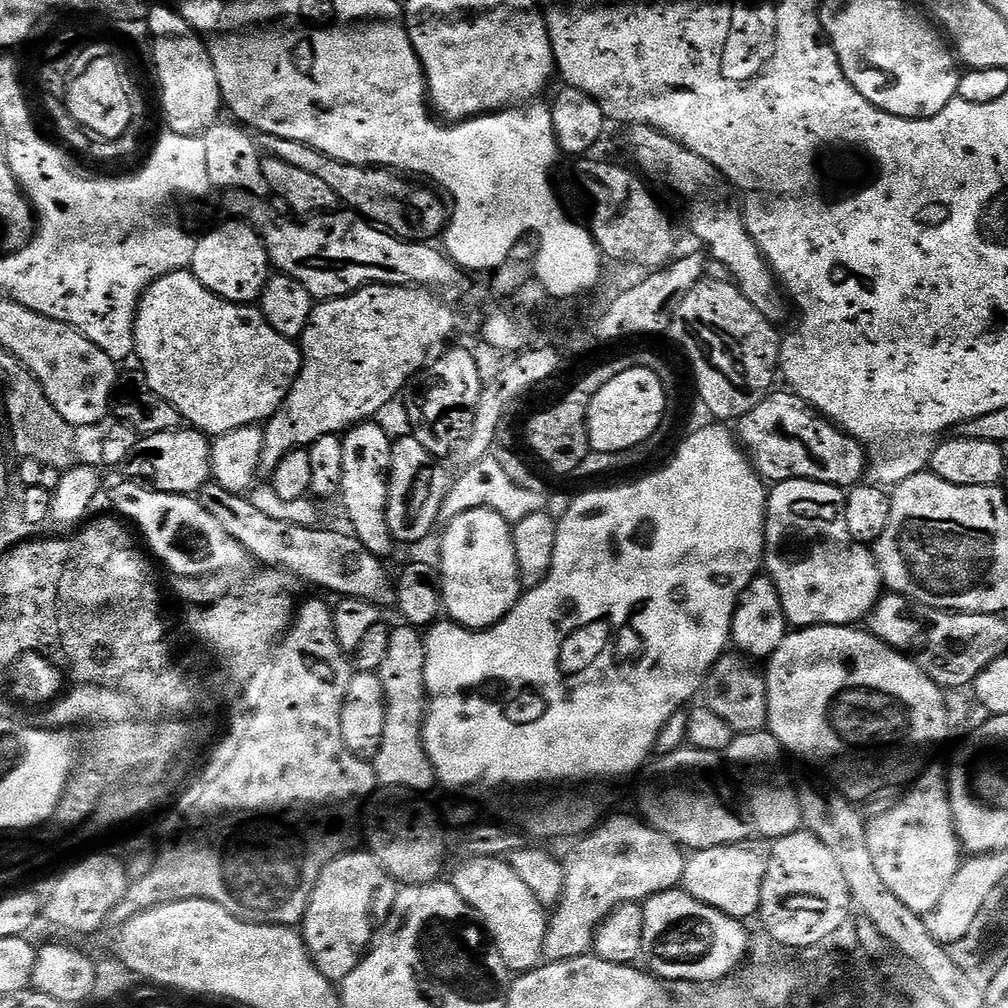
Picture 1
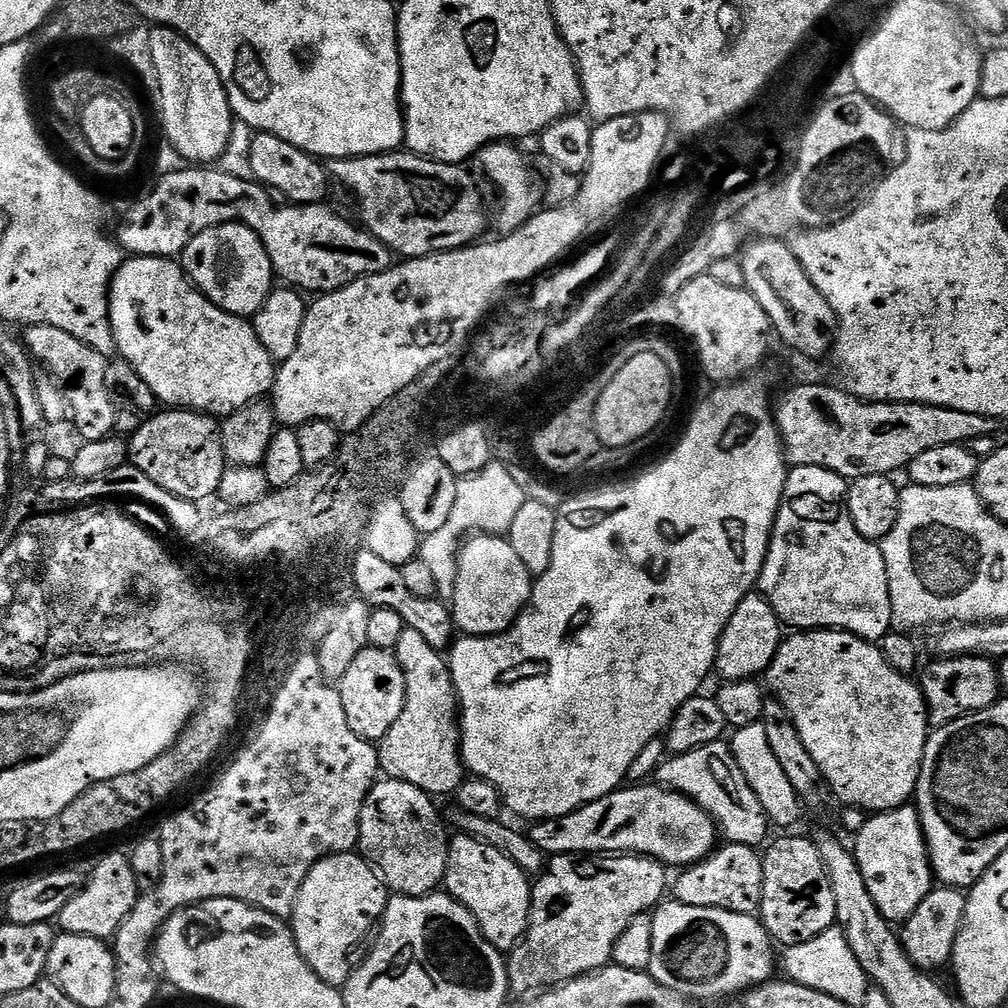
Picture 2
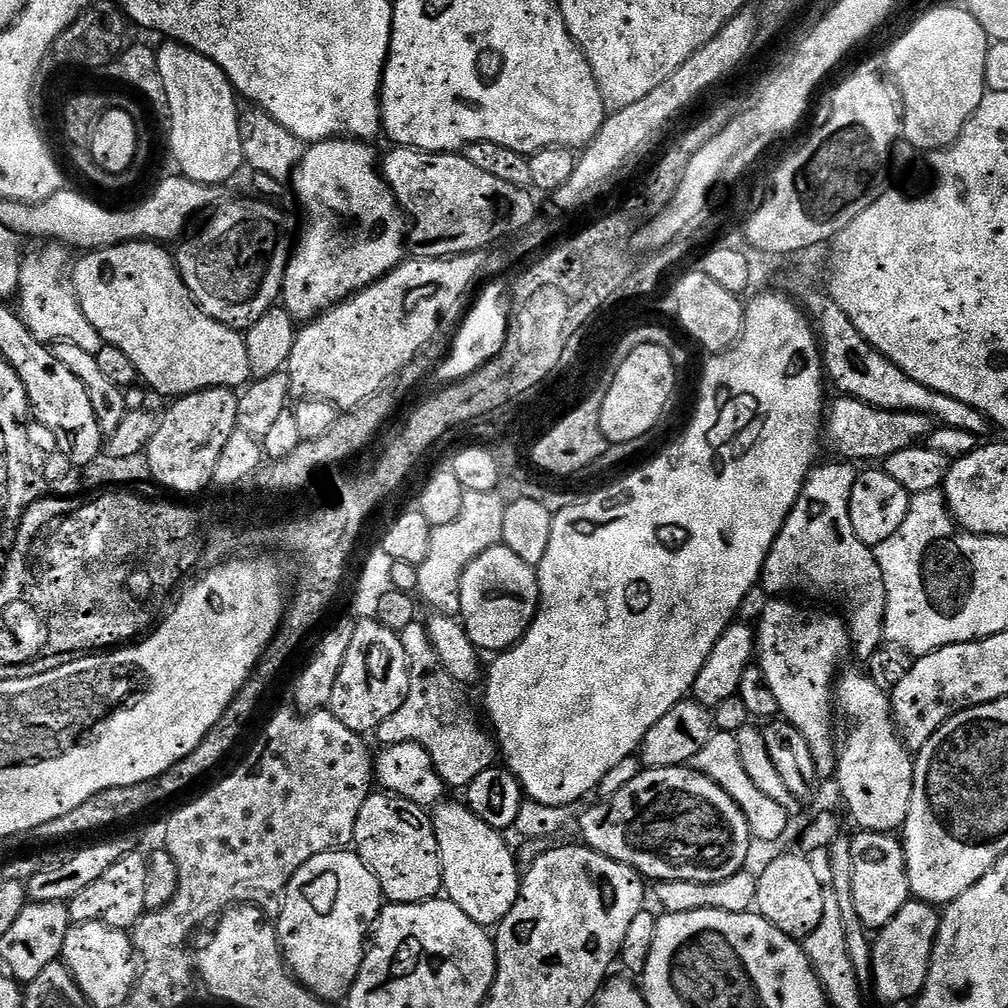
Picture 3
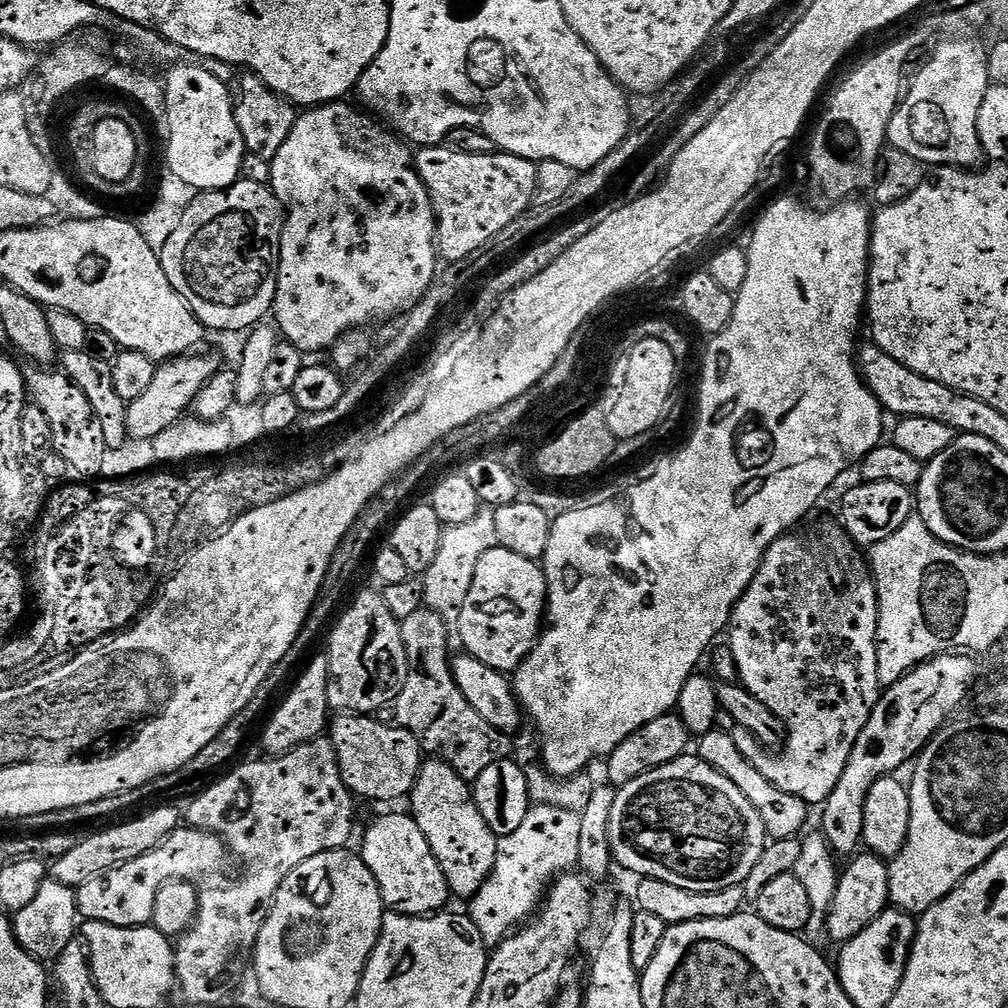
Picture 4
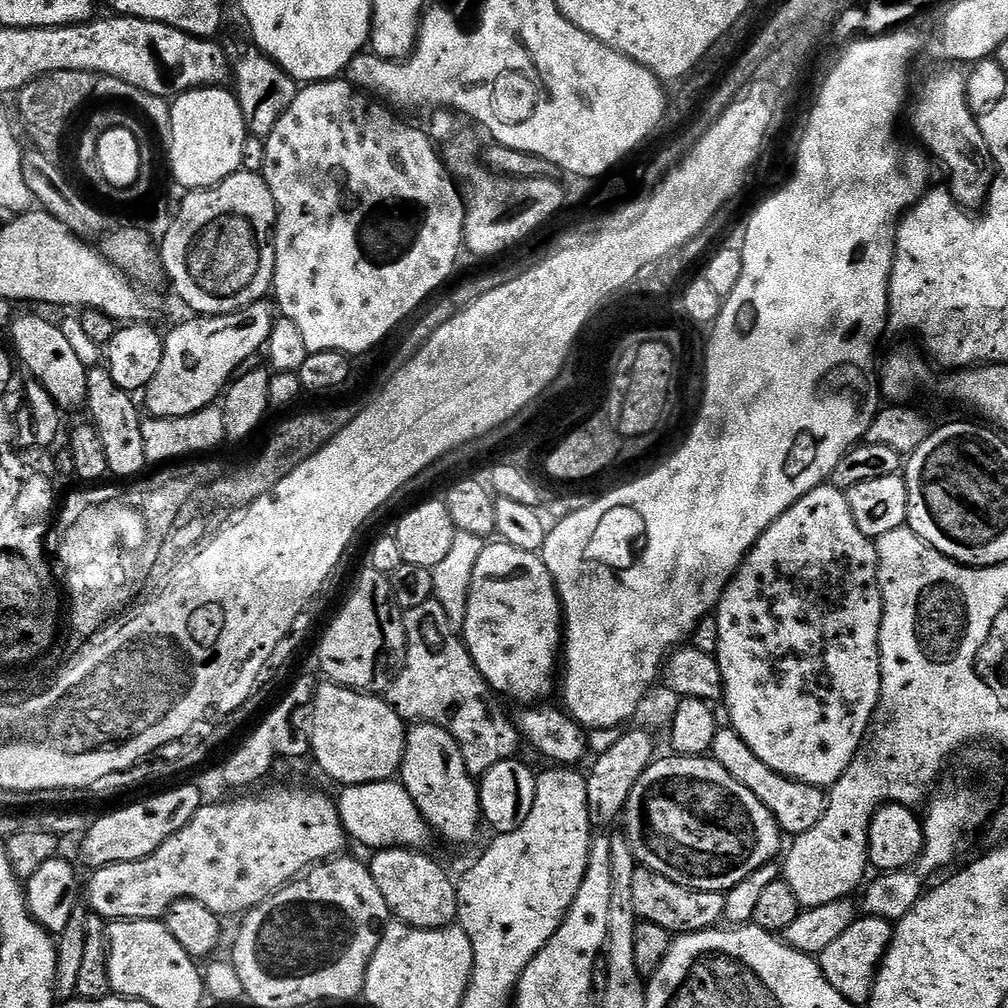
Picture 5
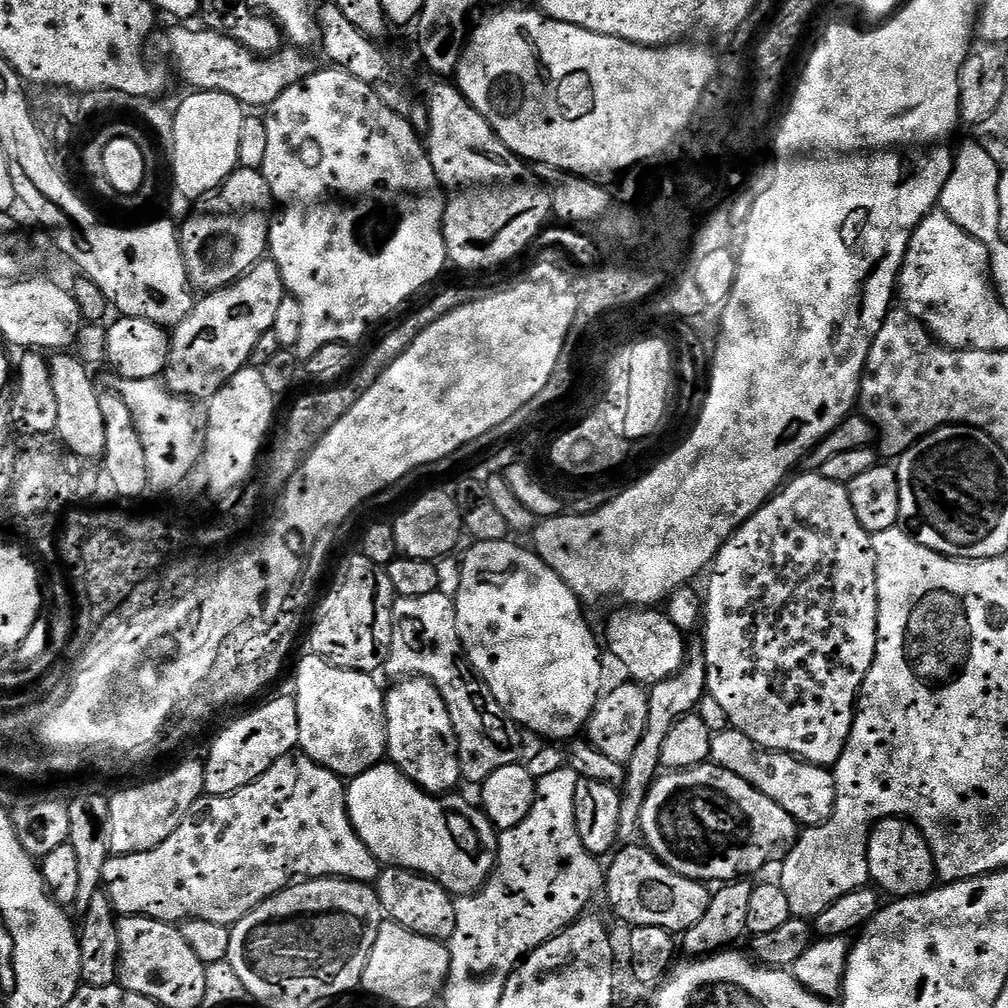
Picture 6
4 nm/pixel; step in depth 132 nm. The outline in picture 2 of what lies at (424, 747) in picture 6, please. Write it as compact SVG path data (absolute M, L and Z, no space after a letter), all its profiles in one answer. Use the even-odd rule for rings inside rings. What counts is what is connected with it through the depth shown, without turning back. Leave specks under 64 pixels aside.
M463 834L453 835L448 846L448 872L444 884L447 895L470 910L486 942L499 952L511 952L528 933L528 920L532 917L530 877L510 862L502 850L494 850L494 846L486 846L486 842L478 842Z

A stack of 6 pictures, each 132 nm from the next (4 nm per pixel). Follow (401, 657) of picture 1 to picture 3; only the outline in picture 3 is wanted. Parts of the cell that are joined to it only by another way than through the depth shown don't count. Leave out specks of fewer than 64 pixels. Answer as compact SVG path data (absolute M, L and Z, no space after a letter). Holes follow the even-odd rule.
M417 622L406 626L406 630L402 630L398 635L402 642L402 650L406 650L408 669L410 670L410 686L399 710L390 714L390 718L386 718L386 722L382 722L376 728L375 739L380 739L379 743L384 746L406 743L422 746L426 750L426 754L430 754L436 767L436 773L443 778L449 789L467 789L468 784L474 782L474 778L478 778L478 774L482 774L482 770L491 768L497 763L498 745L486 728L486 733L484 733L479 718L472 713L472 708L468 705L467 698L464 697L465 689L454 678L450 678L450 674L446 674L442 662L438 662L438 654L434 654L434 646L428 637L427 627L423 623Z

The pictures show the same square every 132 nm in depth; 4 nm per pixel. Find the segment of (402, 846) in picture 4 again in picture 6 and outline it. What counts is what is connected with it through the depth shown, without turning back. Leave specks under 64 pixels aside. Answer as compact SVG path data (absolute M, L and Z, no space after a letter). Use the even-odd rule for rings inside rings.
M388 866L374 881L374 887L380 905L384 908L384 915L391 923L401 924L414 934L441 942L447 942L454 934L456 900L451 892L447 892L441 884L431 880L429 876L421 876L420 873L405 868Z

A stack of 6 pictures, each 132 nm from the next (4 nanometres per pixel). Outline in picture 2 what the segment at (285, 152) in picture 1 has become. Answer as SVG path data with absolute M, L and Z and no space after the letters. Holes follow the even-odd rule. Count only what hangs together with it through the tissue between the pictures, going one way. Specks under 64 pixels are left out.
M407 150L379 152L373 156L353 156L346 160L332 160L327 165L329 177L345 184L352 191L360 207L359 219L363 227L378 237L387 248L400 258L433 256L435 252L449 252L466 248L485 235L484 227L490 224L490 212L484 205L484 192L468 181L468 176L455 164L443 164L441 160L429 160L427 156L415 156Z

